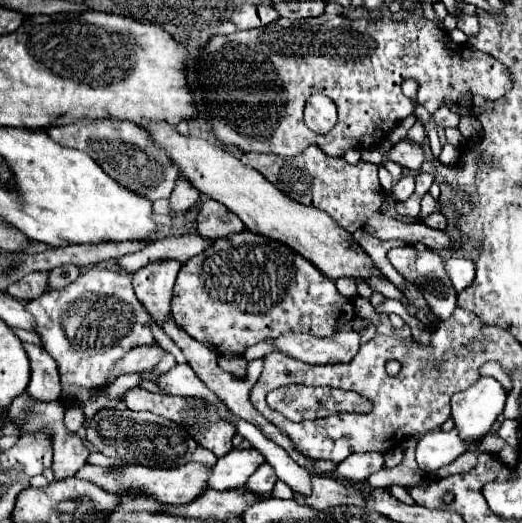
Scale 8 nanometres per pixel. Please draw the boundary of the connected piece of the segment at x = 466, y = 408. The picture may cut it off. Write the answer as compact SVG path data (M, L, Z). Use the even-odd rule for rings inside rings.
M480 378L474 386L470 386L464 392L454 394L452 398L452 418L456 422L456 428L460 430L462 440L482 440L490 430L496 418L502 414L506 404L506 392L494 378Z

